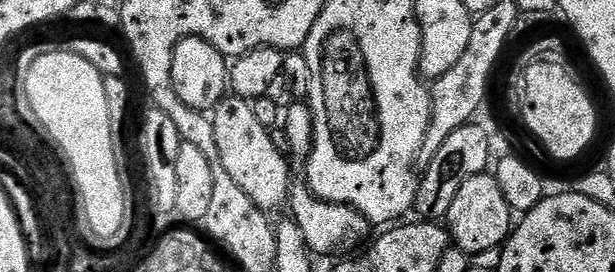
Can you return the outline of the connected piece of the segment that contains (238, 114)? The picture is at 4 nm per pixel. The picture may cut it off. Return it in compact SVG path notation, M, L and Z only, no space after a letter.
M227 97L212 112L216 149L220 149L220 161L232 176L232 181L252 197L255 207L267 213L275 213L287 206L292 182L292 167L283 148L274 144L271 128L256 121L253 106L247 100Z

